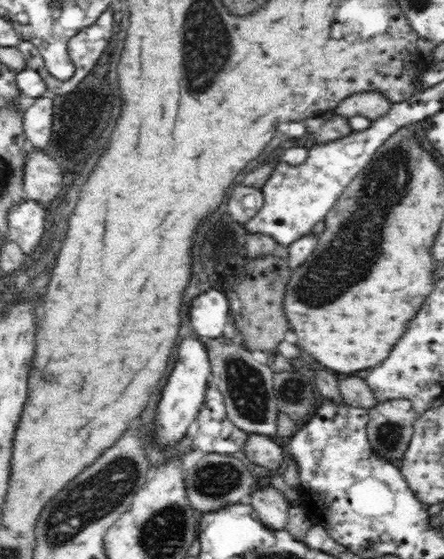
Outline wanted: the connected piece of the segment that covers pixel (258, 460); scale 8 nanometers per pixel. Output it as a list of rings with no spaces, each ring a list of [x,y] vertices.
[[[249,434],[246,443],[244,443],[243,451],[250,462],[273,472],[279,472],[285,466],[282,447],[274,442],[272,437]]]

